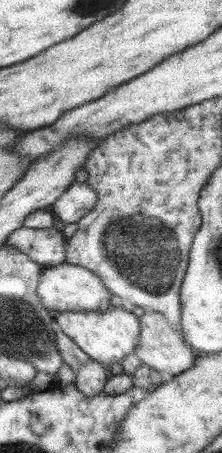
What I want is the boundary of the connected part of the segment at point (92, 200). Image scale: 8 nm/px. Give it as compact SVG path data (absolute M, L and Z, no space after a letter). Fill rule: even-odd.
M75 182L57 203L53 211L66 224L78 224L99 204L99 192L88 182Z

